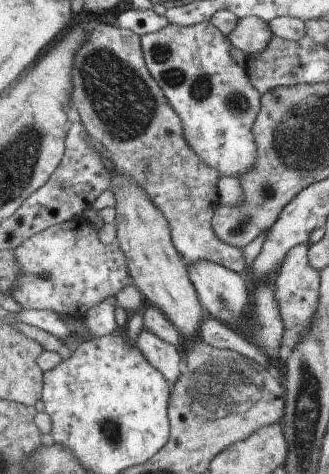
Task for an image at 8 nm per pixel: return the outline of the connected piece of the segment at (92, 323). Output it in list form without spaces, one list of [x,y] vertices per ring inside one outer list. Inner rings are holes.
[[[116,297],[105,299],[99,306],[80,316],[80,321],[84,325],[83,329],[96,337],[107,336],[119,331],[116,319],[114,319],[114,311],[117,307]]]

